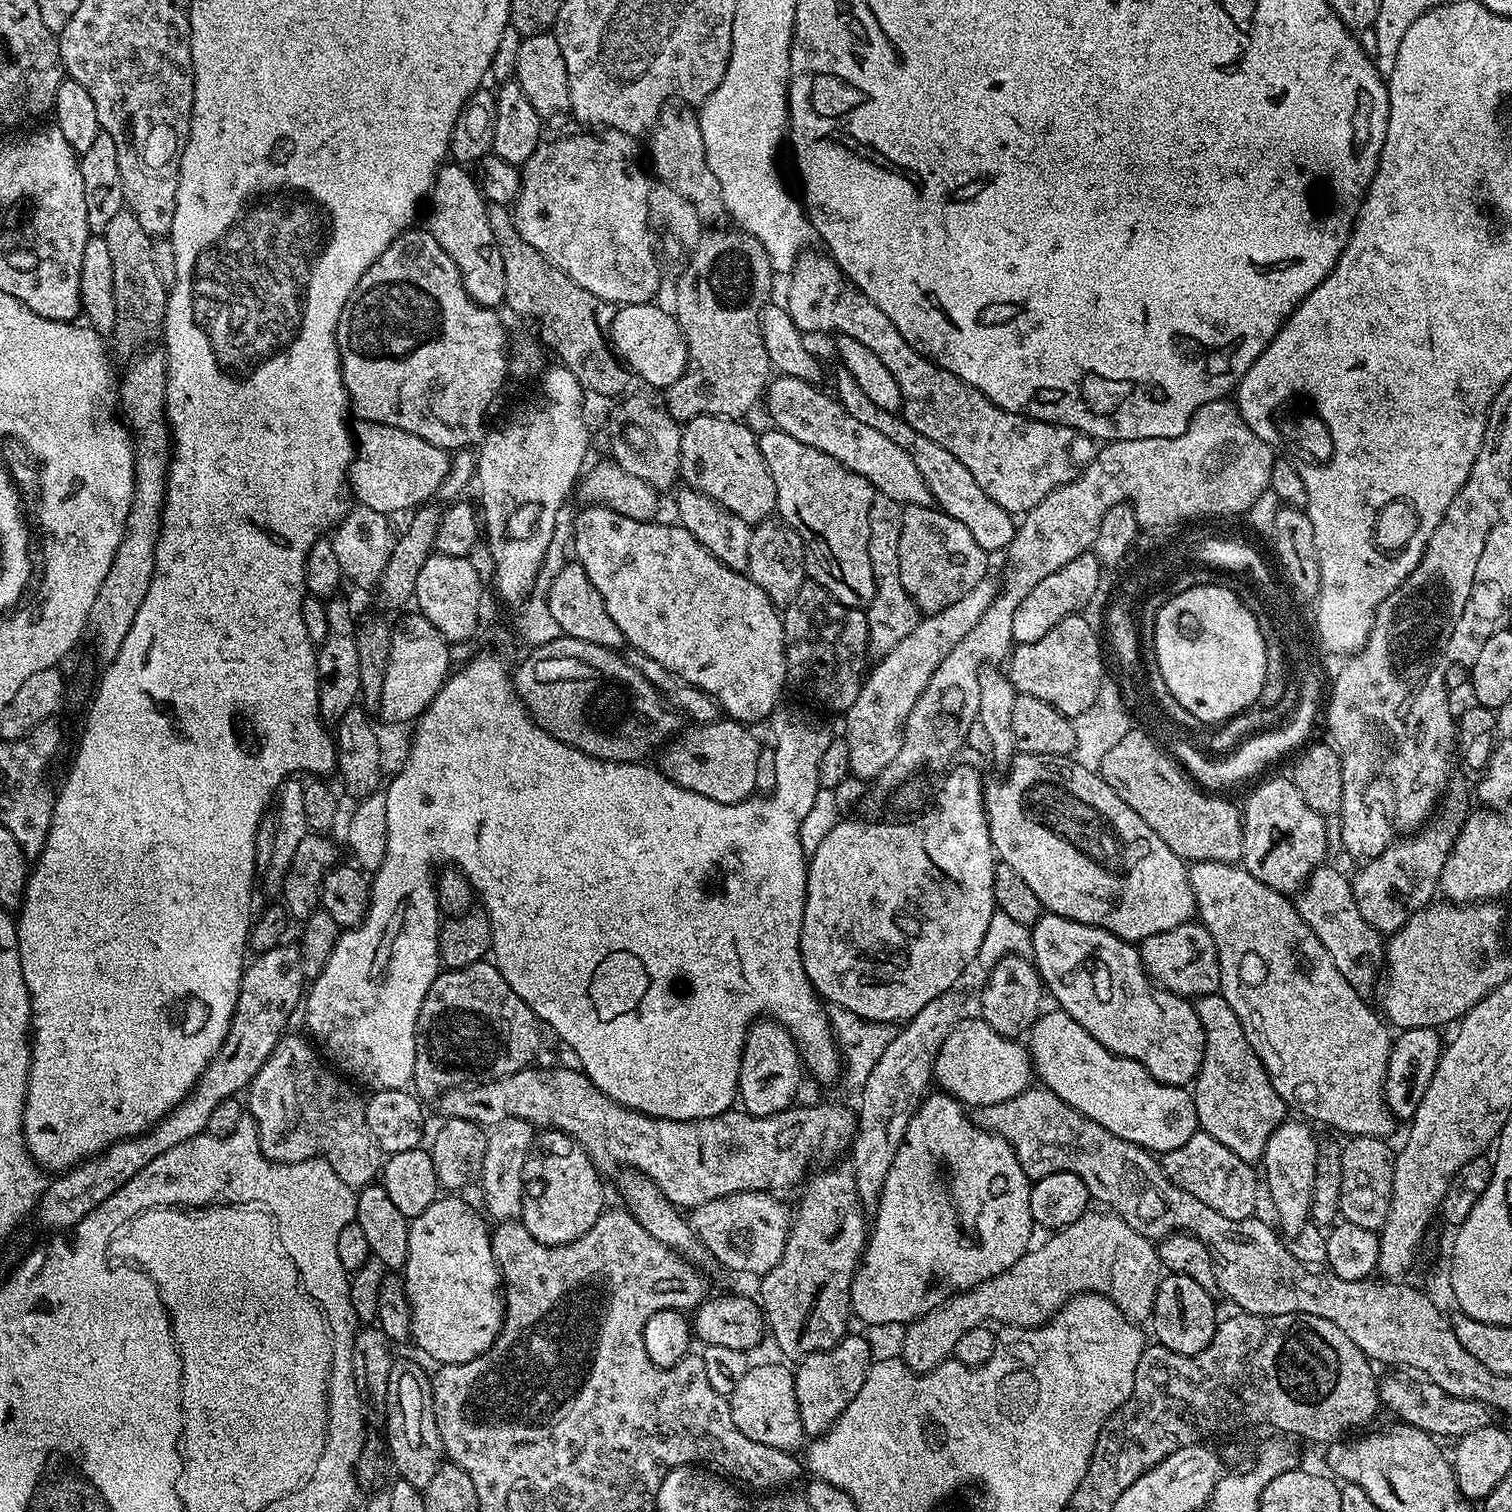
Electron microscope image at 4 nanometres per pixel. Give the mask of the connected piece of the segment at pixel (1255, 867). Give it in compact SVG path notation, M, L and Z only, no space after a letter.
M1291 779L1268 780L1260 784L1248 796L1248 801L1242 804L1242 819L1244 833L1242 834L1242 866L1258 882L1270 886L1276 892L1295 894L1303 888L1315 868L1325 863L1324 855L1328 852L1328 828L1325 817L1319 816L1306 802L1302 802L1302 794L1293 786Z

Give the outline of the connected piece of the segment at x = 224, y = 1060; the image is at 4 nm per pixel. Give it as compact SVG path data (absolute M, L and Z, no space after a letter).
M284 942L277 948L257 955L253 964L251 961L245 967L230 1030L218 1054L214 1054L184 1102L141 1136L119 1140L95 1156L81 1161L76 1167L57 1175L40 1196L34 1209L34 1220L44 1228L53 1228L53 1233L67 1233L82 1223L90 1210L102 1206L102 1202L106 1202L106 1198L110 1198L114 1190L126 1186L126 1182L130 1182L130 1178L134 1178L138 1170L150 1166L150 1162L154 1162L158 1154L166 1154L166 1150L201 1135L207 1129L210 1113L214 1106L218 1106L218 1102L233 1099L247 1089L258 1070L262 1070L266 1058L270 1058L280 1037L285 1035L287 1028L284 1027L295 1014L296 1007L299 1004L301 1007L302 997L306 992L306 977L302 970L299 947L292 945L291 948L288 944Z

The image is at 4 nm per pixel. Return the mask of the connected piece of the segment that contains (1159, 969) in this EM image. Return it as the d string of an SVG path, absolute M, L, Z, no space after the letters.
M1199 922L1174 926L1174 930L1162 930L1150 938L1139 941L1140 957L1144 970L1159 987L1185 998L1211 996L1220 991L1220 963L1214 938Z

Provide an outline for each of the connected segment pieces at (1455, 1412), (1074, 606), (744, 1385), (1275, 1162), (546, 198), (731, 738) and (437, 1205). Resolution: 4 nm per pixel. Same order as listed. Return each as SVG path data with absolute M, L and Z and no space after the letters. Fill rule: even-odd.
M1396 1370L1393 1376L1379 1381L1380 1402L1385 1409L1397 1412L1399 1419L1418 1430L1428 1432L1434 1438L1452 1436L1459 1438L1470 1434L1470 1430L1482 1430L1482 1426L1493 1423L1494 1413L1482 1402L1470 1398L1458 1398L1454 1394L1446 1394L1442 1386L1420 1374L1409 1374L1404 1370Z
M1087 551L1078 558L1066 562L1062 570L1054 570L1054 574L1042 578L1042 582L1038 582L1038 586L1034 586L1034 590L1030 590L1026 598L1022 598L1018 610L1014 610L1013 645L1038 642L1038 638L1044 637L1053 626L1058 626L1062 618L1083 613L1084 607L1095 598L1096 591L1099 590L1100 583L1102 583L1100 568L1100 560L1097 556Z
M753 1363L748 1367L742 1382L738 1382L730 1397L732 1417L734 1426L738 1426L746 1438L754 1438L754 1442L762 1442L762 1446L774 1446L779 1452L795 1453L796 1447L806 1440L794 1390L796 1377L787 1363L779 1363Z
M1286 1120L1270 1136L1261 1160L1262 1174L1266 1176L1266 1186L1272 1204L1276 1210L1279 1227L1293 1236L1309 1221L1312 1209L1314 1171L1320 1153L1313 1132L1305 1121ZM1264 1168L1264 1172L1263 1172ZM1283 1227L1283 1228L1282 1228Z
M580 131L584 132L576 132L573 136L560 136L557 140L545 139L534 150L534 154L530 154L528 161L522 165L520 192L517 194L515 205L511 209L514 226L518 230L518 234L522 234L522 238L526 238L526 242L530 242L530 246L534 246L534 250L538 250L538 254L542 254L551 264L558 266L574 282L578 282L578 286L590 290L590 294L602 298L607 304L623 306L625 304L647 304L655 301L657 299L656 291L660 288L660 264L656 261L655 250L652 249L653 229L650 227L648 219L650 180L644 177L643 170L632 161L632 148L628 145L631 143L627 139L620 138L617 139L620 140L617 144L607 144L602 137L592 133L595 131Z
M721 718L709 724L693 723L688 727L677 732L659 753L658 768L664 777L686 790L694 790L694 794L714 798L714 802L741 804L749 799L757 791L755 778L762 747L761 741L756 741L752 733L755 731L731 718Z
M444 1194L437 1198L422 1214L411 1217L408 1229L410 1230L410 1254L406 1254L406 1262L402 1269L406 1294L412 1311L412 1340L417 1344L430 1359L436 1360L437 1365L441 1364L465 1364L474 1358L481 1356L498 1338L500 1327L504 1324L504 1298L502 1295L502 1281L500 1279L500 1267L492 1253L492 1237L490 1235L490 1224L483 1215L479 1216L470 1205L464 1200L459 1200L459 1195Z

